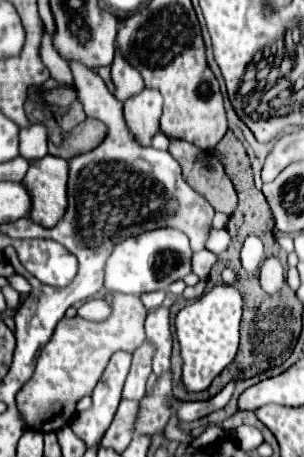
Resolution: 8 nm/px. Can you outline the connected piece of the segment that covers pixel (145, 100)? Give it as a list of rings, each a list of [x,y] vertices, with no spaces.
[[[142,89],[140,95],[132,95],[124,101],[124,117],[138,143],[150,145],[152,135],[158,133],[162,115],[162,95],[154,89]]]

